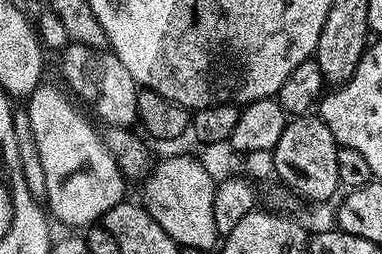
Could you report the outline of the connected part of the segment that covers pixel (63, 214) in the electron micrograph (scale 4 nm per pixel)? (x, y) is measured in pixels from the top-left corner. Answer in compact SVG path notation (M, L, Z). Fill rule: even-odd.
M41 83L37 86L25 101L29 127L33 127L33 139L37 139L37 152L41 154L41 167L45 171L45 191L47 192L45 205L56 222L59 220L63 225L72 225L75 228L72 230L79 231L84 227L91 227L102 222L105 211L109 211L109 207L117 207L117 203L125 199L125 193L123 193L125 179L113 155L103 142L102 132L91 126L92 118L62 88L54 89L47 84Z

